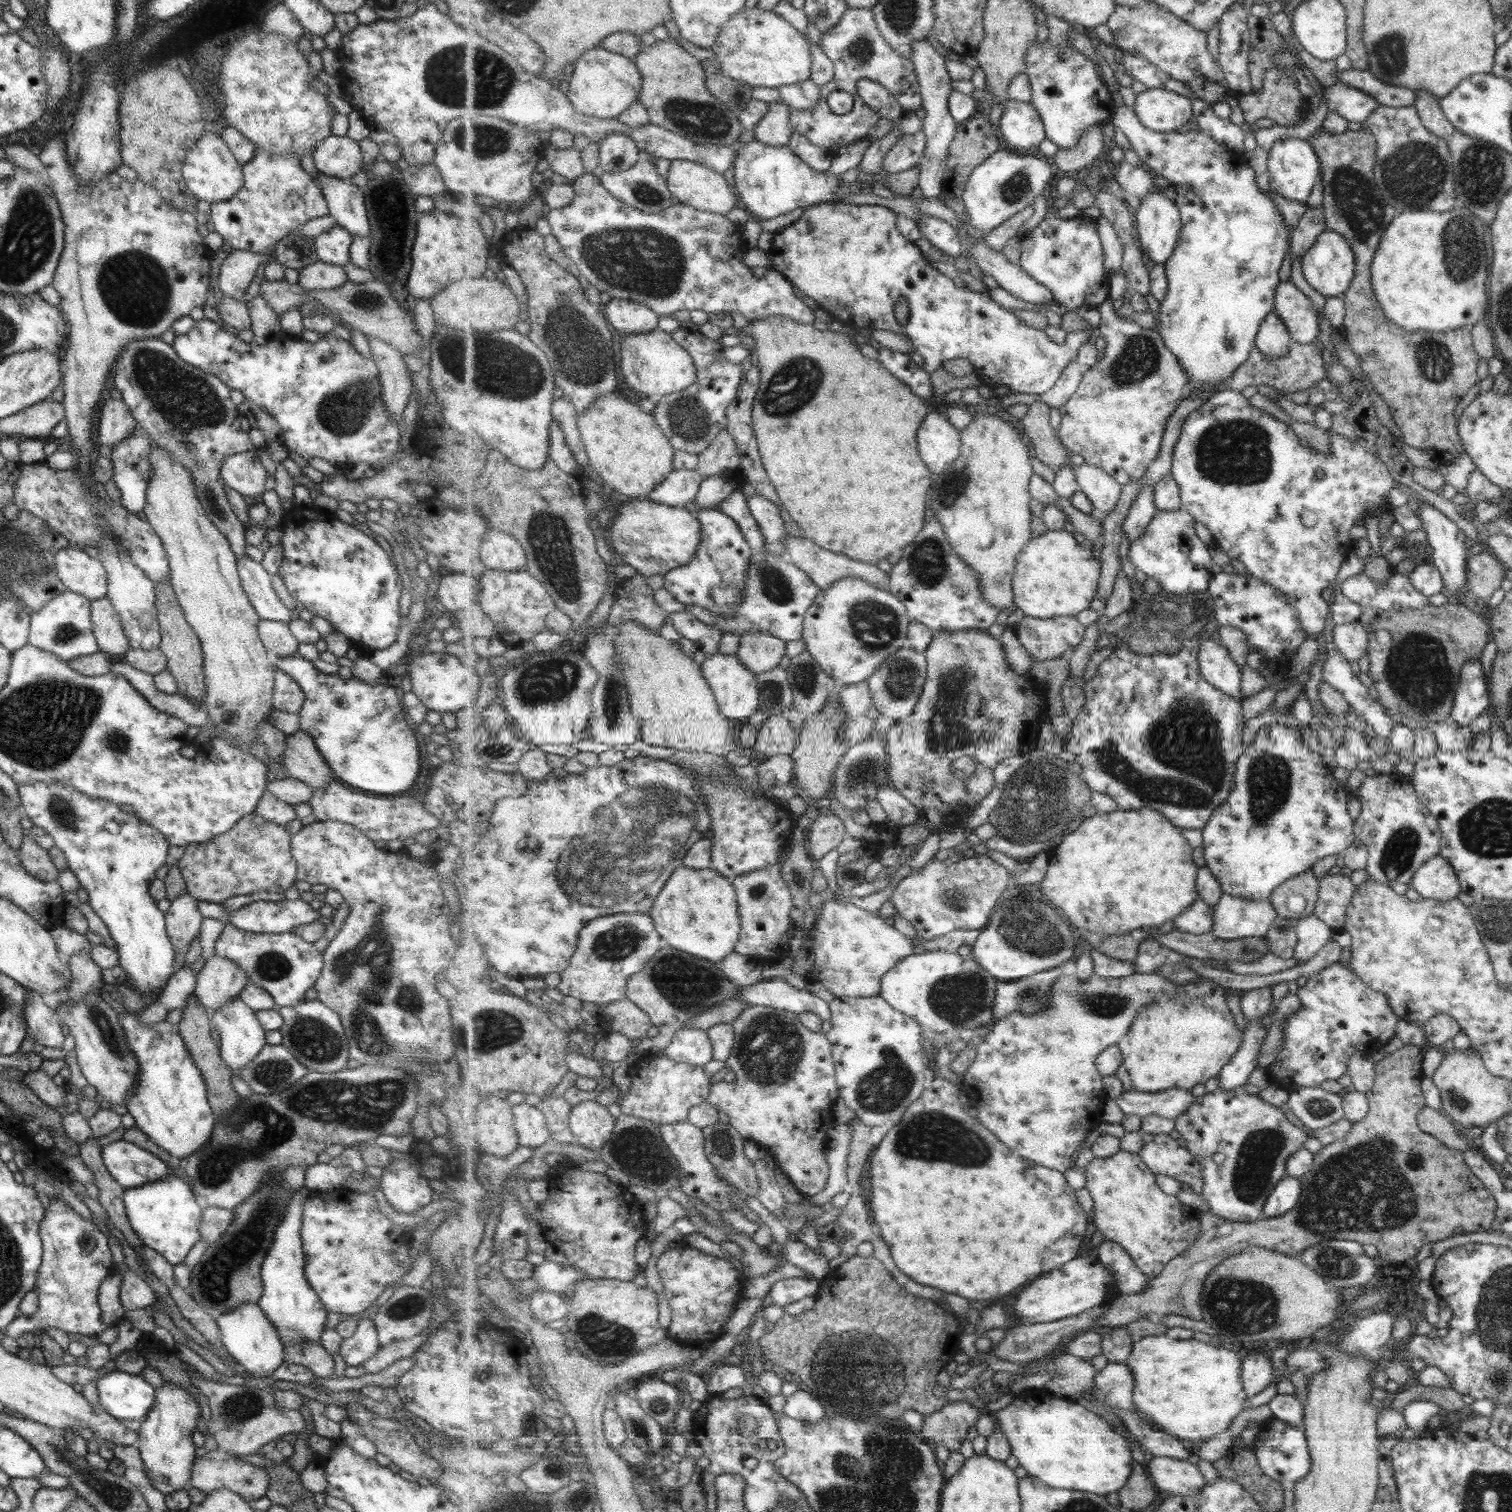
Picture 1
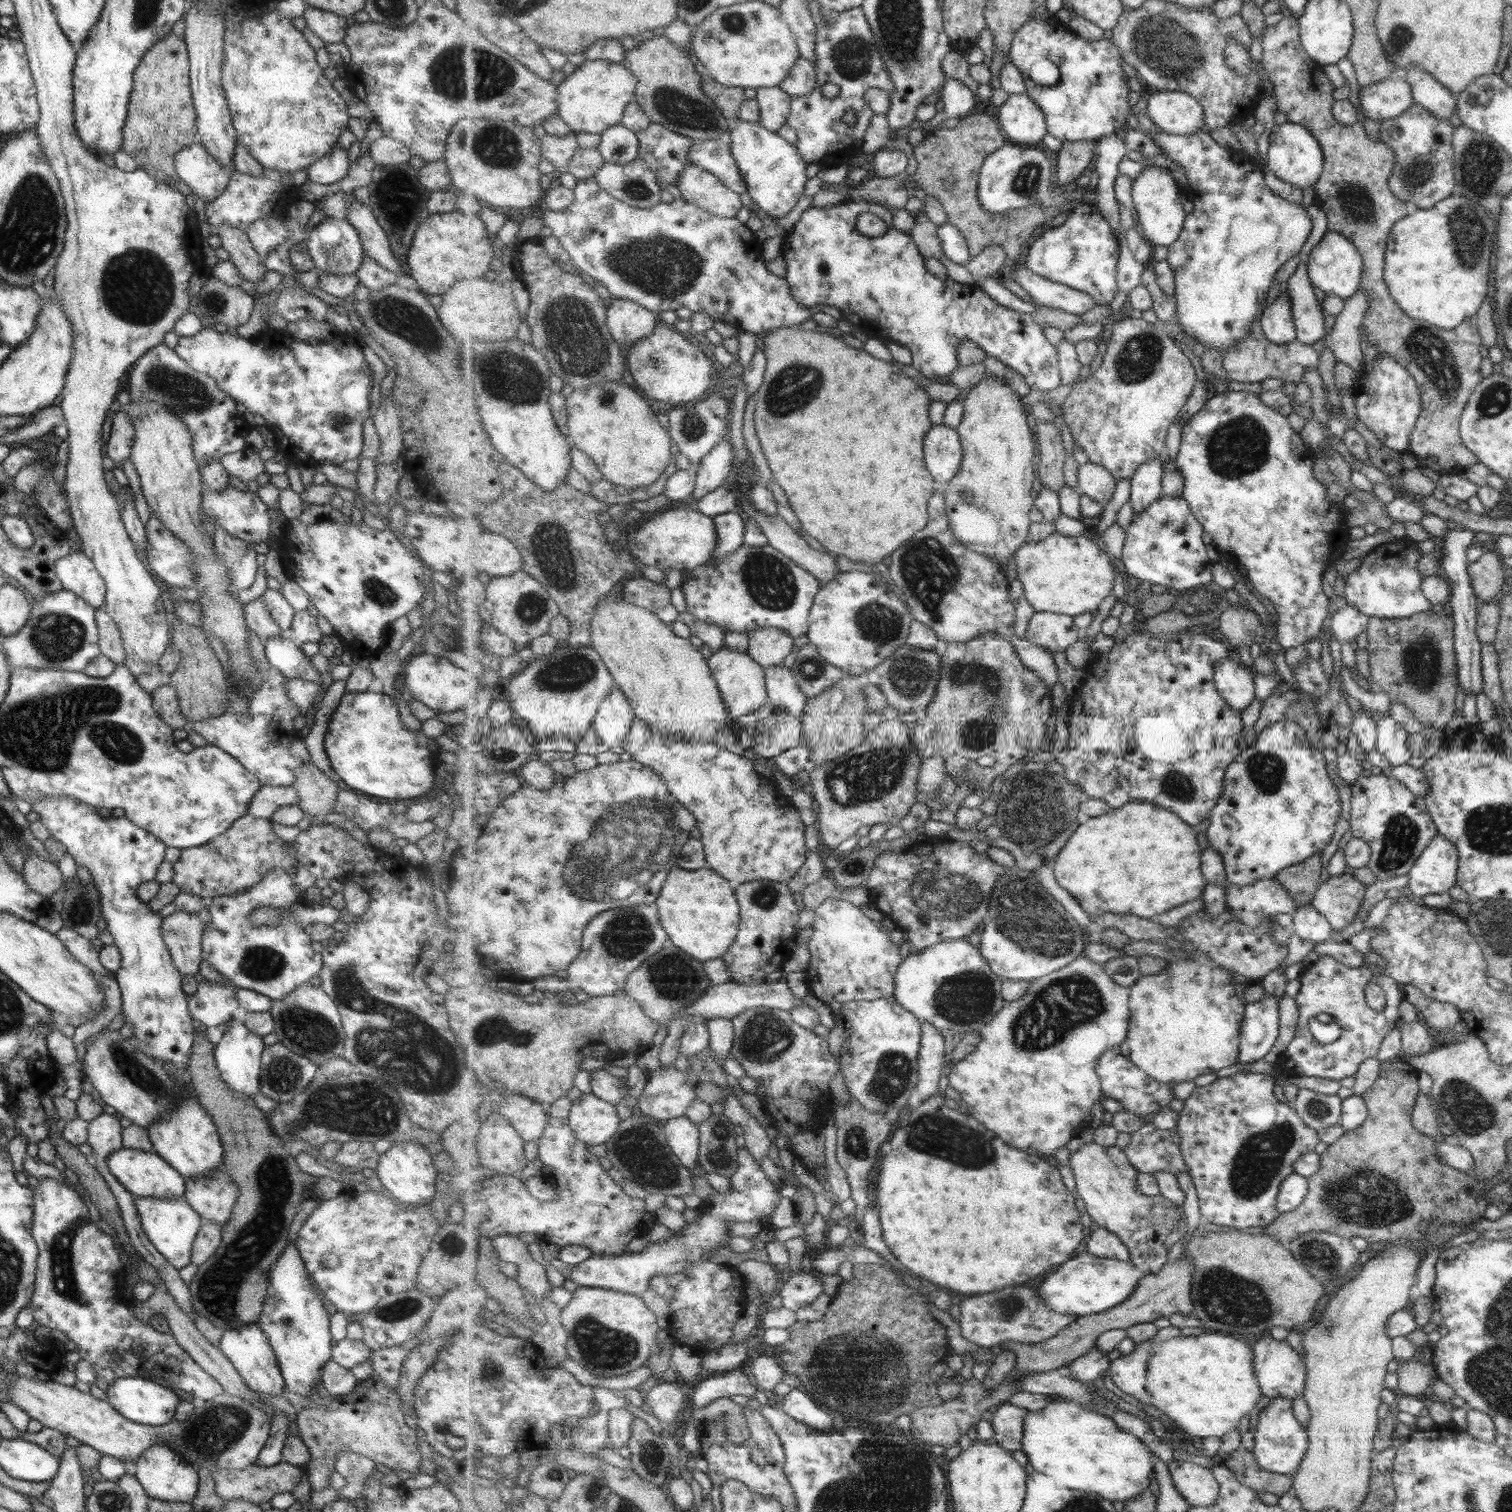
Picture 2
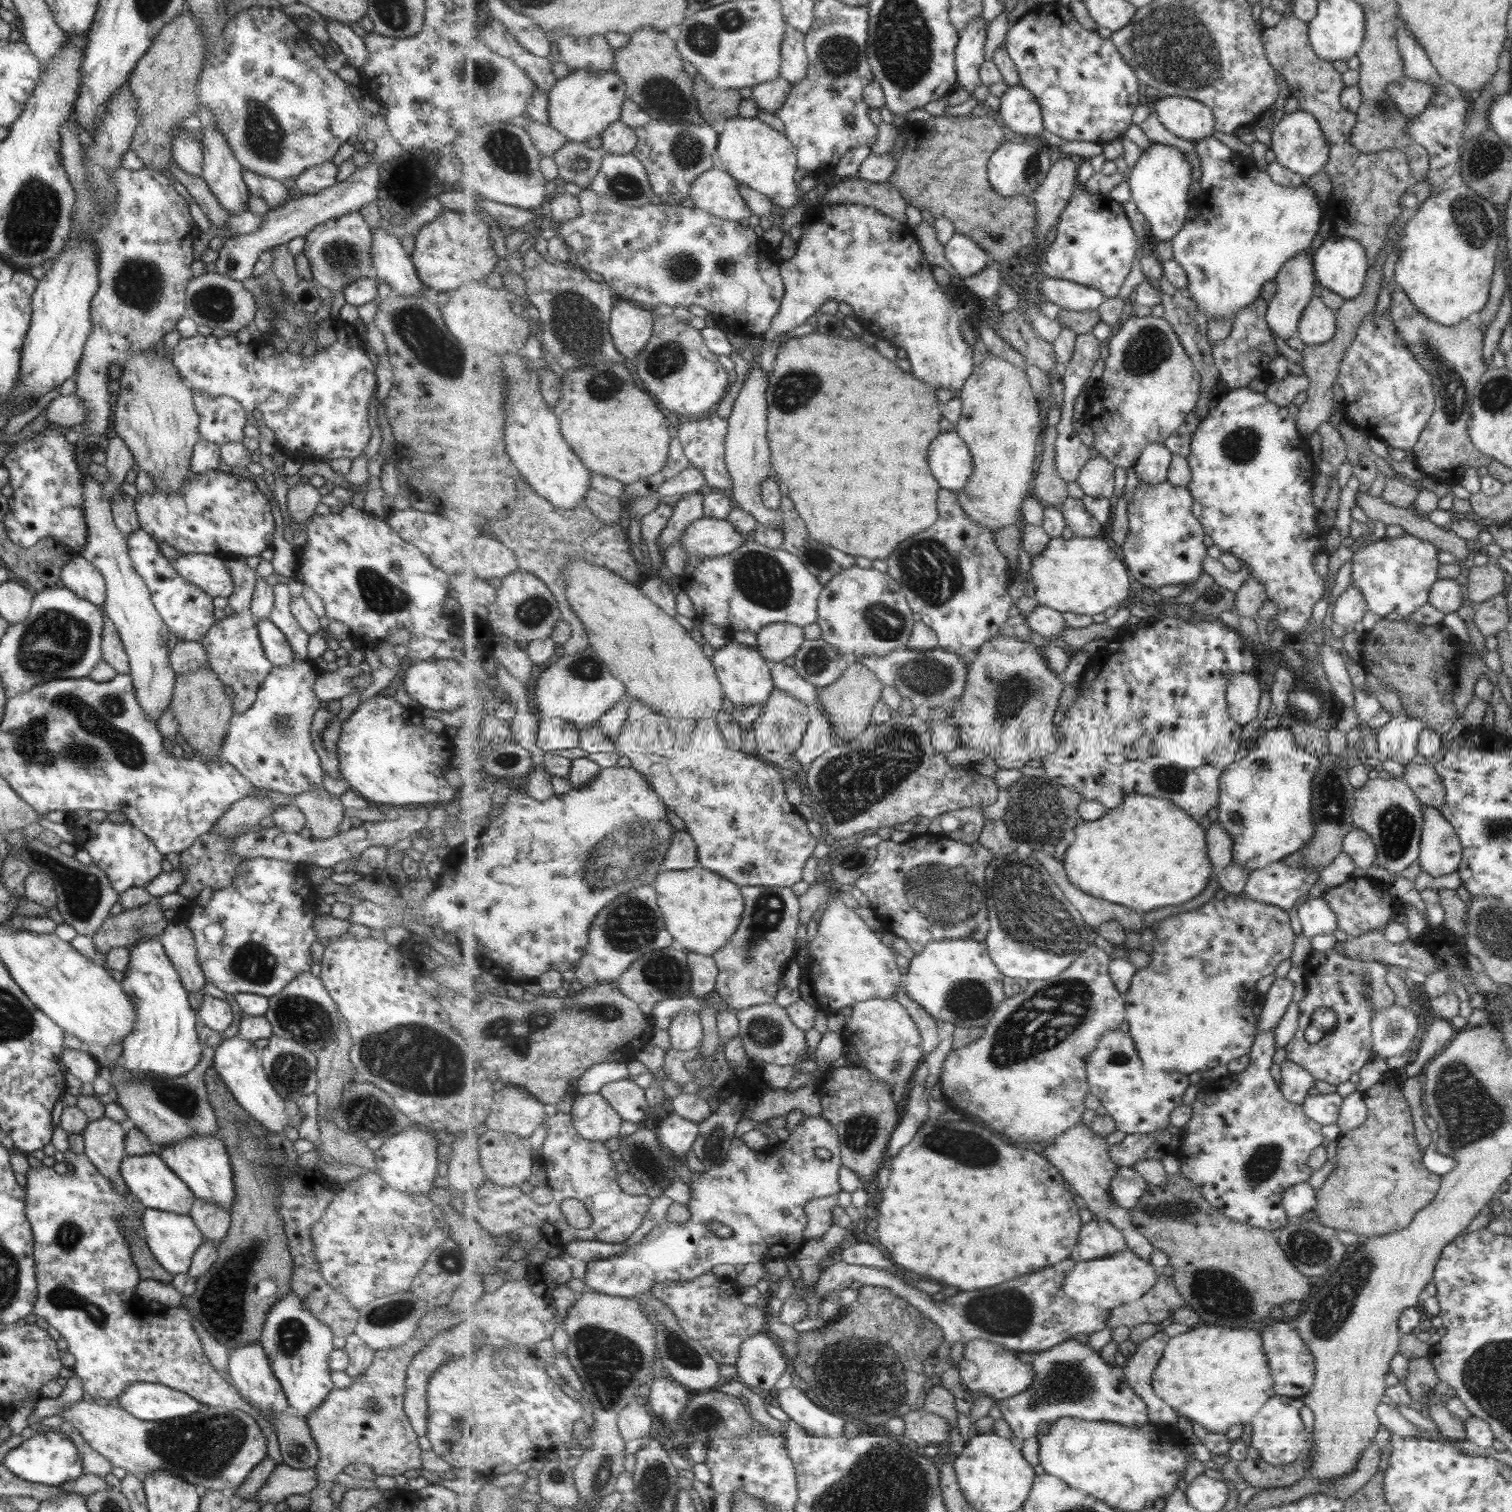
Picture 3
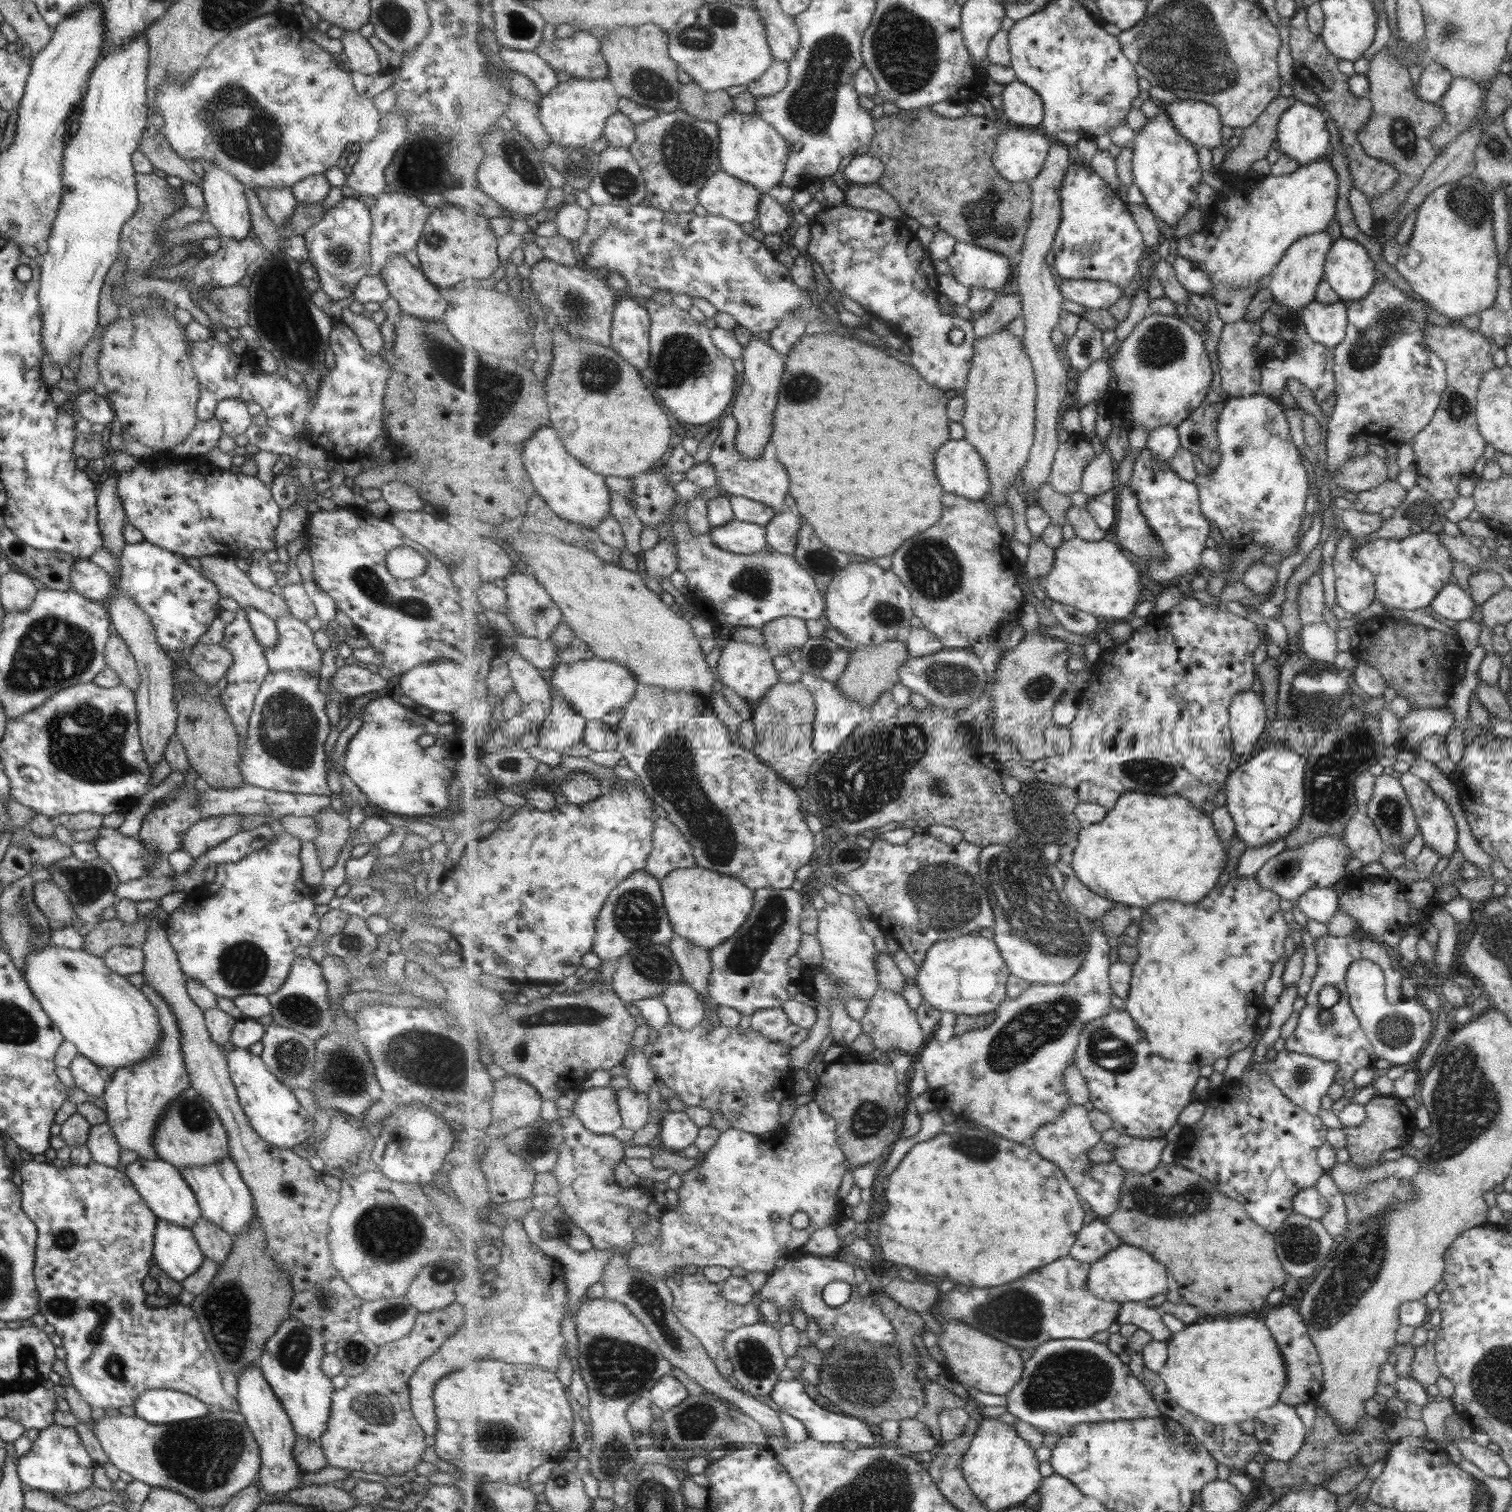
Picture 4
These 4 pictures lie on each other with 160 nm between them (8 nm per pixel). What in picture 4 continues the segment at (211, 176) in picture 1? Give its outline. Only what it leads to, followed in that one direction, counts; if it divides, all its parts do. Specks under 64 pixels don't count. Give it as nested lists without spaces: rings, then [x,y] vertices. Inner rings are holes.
[[[279,12],[279,20],[277,20],[275,14],[265,14],[265,16],[259,16],[255,20],[249,20],[247,24],[243,24],[237,30],[232,30],[231,34],[227,34],[227,38],[223,37],[208,52],[201,67],[195,70],[195,73],[183,85],[169,83],[169,81],[159,85],[154,103],[156,114],[161,116],[163,120],[163,127],[159,128],[159,131],[168,140],[170,147],[181,160],[194,161],[196,158],[200,158],[205,163],[218,164],[236,179],[239,179],[239,182],[249,190],[257,188],[290,188],[296,182],[299,182],[299,179],[324,174],[330,166],[342,163],[341,152],[347,144],[353,142],[369,143],[379,133],[381,113],[377,100],[369,100],[359,96],[352,86],[349,72],[344,70],[339,62],[336,62],[337,59],[334,58],[333,54],[329,54],[323,48],[321,49],[301,32],[291,32],[291,30],[297,30],[295,22],[291,20],[291,16],[287,16],[283,12]]]

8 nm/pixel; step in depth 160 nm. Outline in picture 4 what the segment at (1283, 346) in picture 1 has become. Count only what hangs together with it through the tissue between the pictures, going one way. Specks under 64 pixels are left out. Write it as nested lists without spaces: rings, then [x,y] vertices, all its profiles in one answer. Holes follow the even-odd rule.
[[[1324,230],[1303,236],[1286,250],[1275,269],[1272,270],[1266,287],[1271,291],[1274,302],[1288,308],[1284,322],[1298,316],[1301,313],[1300,310],[1314,300],[1318,284],[1324,276],[1322,262],[1330,246],[1331,238],[1324,233]]]

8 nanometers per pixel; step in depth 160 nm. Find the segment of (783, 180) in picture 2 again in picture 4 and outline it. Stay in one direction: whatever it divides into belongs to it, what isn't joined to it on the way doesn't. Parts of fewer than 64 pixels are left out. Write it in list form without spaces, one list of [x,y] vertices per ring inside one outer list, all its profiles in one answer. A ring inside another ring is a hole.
[[[731,112],[719,119],[721,169],[750,183],[761,193],[773,190],[781,184],[786,173],[790,146],[786,138],[759,115]]]

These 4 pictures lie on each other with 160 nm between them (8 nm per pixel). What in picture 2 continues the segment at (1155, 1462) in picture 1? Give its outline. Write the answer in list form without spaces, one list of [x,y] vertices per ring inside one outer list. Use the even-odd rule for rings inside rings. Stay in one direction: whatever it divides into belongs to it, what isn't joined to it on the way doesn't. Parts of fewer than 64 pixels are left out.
[[[1183,1460],[1168,1464],[1177,1491],[1192,1506],[1213,1506],[1221,1496],[1220,1482],[1212,1468]]]

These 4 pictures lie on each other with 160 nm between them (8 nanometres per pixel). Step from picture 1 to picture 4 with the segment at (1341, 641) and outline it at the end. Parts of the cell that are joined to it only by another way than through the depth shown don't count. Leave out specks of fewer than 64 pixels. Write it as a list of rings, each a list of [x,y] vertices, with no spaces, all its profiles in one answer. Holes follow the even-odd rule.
[[[1349,536],[1339,539],[1332,558],[1335,576],[1335,602],[1346,616],[1355,615],[1375,600],[1375,577],[1349,557],[1353,541]]]

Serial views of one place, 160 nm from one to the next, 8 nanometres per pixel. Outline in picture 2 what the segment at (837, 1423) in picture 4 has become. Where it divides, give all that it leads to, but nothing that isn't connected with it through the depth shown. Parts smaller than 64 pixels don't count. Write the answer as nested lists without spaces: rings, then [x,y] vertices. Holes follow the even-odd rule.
[[[797,1388],[791,1389],[785,1395],[782,1409],[793,1418],[823,1432],[829,1432],[840,1425],[835,1420],[839,1416],[825,1412],[814,1400],[811,1400],[811,1396],[807,1396],[807,1392],[801,1392]]]

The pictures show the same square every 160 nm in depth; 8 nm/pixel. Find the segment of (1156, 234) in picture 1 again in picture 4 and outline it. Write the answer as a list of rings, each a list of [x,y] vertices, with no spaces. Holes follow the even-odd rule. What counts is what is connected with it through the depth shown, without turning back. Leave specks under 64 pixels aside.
[[[1165,110],[1157,114],[1153,121],[1148,121],[1145,128],[1135,135],[1133,142],[1135,185],[1145,195],[1148,208],[1168,226],[1175,228],[1177,222],[1197,206],[1198,186],[1203,176],[1197,145],[1179,134]]]

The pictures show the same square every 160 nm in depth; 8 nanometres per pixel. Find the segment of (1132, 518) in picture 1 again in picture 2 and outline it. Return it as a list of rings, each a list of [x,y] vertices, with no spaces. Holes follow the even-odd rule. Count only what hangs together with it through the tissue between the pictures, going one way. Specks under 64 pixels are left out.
[[[1158,456],[1151,462],[1138,468],[1138,472],[1130,479],[1130,503],[1136,514],[1143,512],[1150,504],[1164,496],[1164,457]]]

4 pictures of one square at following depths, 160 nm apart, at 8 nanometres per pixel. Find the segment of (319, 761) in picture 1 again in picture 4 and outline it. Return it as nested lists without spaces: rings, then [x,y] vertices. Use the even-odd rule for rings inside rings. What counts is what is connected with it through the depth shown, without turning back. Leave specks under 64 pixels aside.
[[[330,805],[318,810],[311,817],[317,825],[317,832],[312,841],[324,872],[335,864],[335,858],[349,838],[349,820],[344,814],[331,809]]]

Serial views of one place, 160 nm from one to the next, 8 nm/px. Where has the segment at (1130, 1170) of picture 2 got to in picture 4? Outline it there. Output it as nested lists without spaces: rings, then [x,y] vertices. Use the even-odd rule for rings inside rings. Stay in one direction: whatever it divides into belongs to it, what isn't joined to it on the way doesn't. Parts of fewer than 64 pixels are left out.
[[[1070,1102],[1062,1116],[1048,1122],[1034,1134],[1033,1148],[1041,1154],[1043,1158],[1050,1159],[1057,1166],[1062,1168],[1064,1173],[1075,1172],[1076,1174],[1086,1174],[1088,1168],[1092,1167],[1093,1161],[1089,1160],[1089,1151],[1102,1142],[1102,1133],[1093,1125],[1090,1119],[1090,1112],[1081,1104]]]

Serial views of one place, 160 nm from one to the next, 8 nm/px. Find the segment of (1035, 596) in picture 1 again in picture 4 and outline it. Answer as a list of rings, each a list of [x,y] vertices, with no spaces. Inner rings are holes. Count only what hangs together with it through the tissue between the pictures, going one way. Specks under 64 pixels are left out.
[[[1080,537],[1065,540],[1055,550],[1055,566],[1044,583],[1047,597],[1055,603],[1075,606],[1100,618],[1127,621],[1139,605],[1139,572],[1131,560],[1121,552],[1119,544],[1109,540],[1087,541]]]

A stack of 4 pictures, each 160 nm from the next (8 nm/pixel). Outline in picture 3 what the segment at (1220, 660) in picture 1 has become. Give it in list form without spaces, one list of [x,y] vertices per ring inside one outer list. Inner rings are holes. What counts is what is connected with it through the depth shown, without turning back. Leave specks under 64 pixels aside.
[[[1251,673],[1235,674],[1227,685],[1226,697],[1230,706],[1230,715],[1235,722],[1245,726],[1255,720],[1259,686]]]

